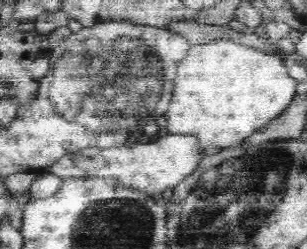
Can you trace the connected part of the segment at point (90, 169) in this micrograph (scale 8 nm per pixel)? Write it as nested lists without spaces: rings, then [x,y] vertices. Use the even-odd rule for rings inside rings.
[[[168,133],[157,142],[133,143],[126,147],[106,149],[79,149],[66,154],[42,173],[54,176],[105,176],[120,178],[126,186],[132,186],[152,196],[160,195],[166,188],[175,188],[185,181],[201,165],[203,148],[192,134]]]

